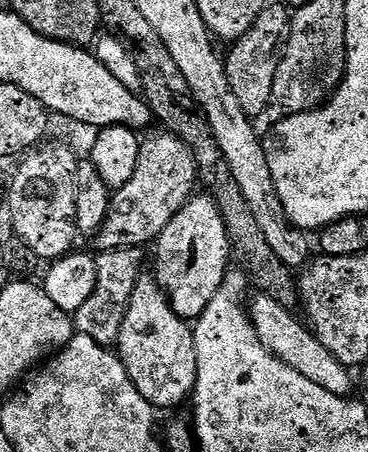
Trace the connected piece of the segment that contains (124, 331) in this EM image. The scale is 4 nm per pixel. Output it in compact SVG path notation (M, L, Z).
M142 275L136 283L120 327L116 352L136 391L140 391L155 410L170 409L193 394L198 378L194 330L183 317L176 315L153 276Z

